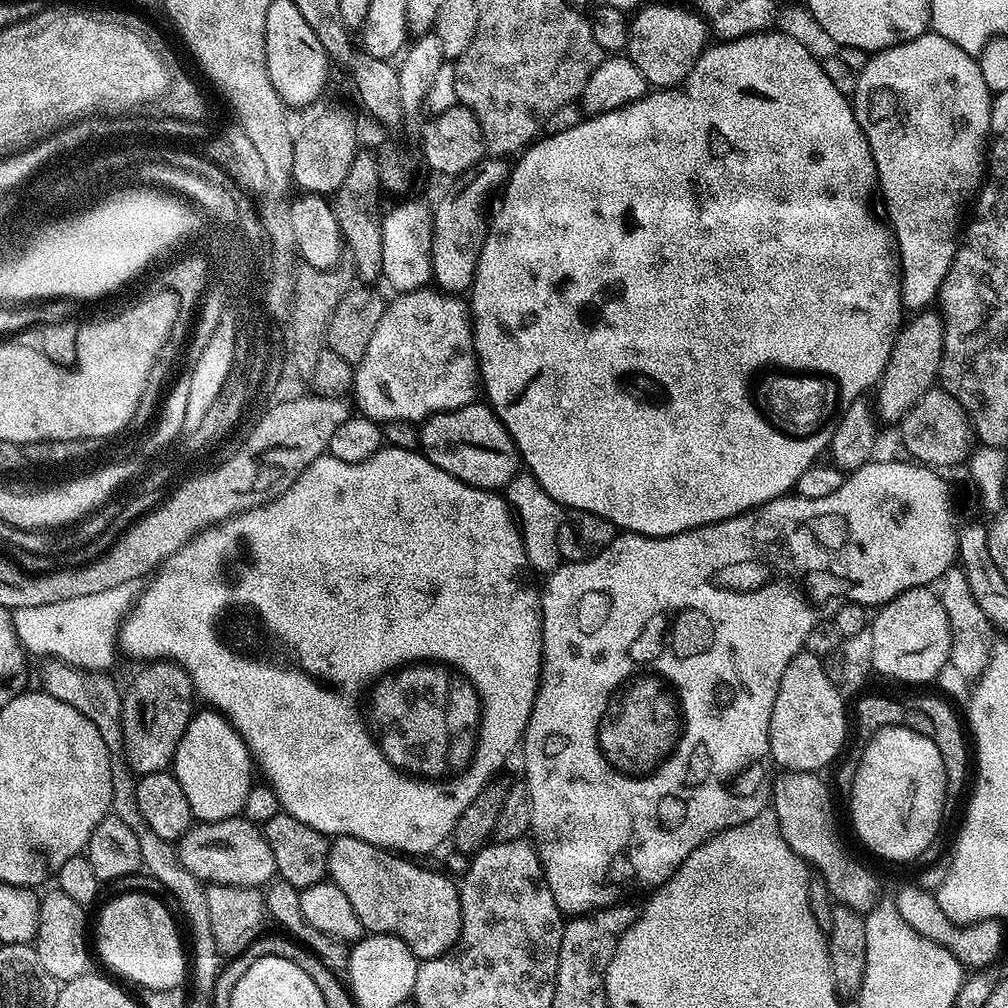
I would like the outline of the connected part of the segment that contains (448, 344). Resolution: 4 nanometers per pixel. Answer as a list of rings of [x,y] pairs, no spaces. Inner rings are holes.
[[[417,290],[405,292],[397,295],[396,301],[389,303],[382,314],[382,322],[374,329],[374,335],[370,338],[370,346],[366,346],[366,354],[355,365],[352,377],[351,395],[356,396],[356,404],[359,415],[369,416],[371,420],[383,422],[385,420],[410,420],[413,422],[423,422],[435,412],[449,412],[455,408],[461,408],[473,403],[478,396],[478,365],[476,363],[476,345],[474,343],[474,321],[470,315],[470,308],[463,299],[455,298],[453,295],[446,295],[436,290]]]

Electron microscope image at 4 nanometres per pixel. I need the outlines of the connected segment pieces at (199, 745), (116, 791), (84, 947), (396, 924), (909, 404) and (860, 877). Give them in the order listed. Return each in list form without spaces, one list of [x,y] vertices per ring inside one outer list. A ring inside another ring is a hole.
[[[216,710],[197,711],[186,726],[186,734],[178,742],[174,775],[190,802],[193,817],[200,822],[231,820],[244,810],[246,794],[254,786],[254,760],[243,738],[228,717]]]
[[[54,662],[50,664],[44,678],[43,689],[58,698],[59,701],[66,702],[80,713],[85,714],[90,722],[98,726],[98,734],[105,743],[107,752],[110,754],[110,774],[111,774],[111,813],[121,818],[126,826],[134,830],[138,837],[139,850],[142,852],[142,866],[147,870],[154,869],[159,863],[161,868],[156,876],[159,882],[166,886],[178,900],[190,926],[190,956],[194,958],[194,964],[190,966],[190,976],[194,978],[192,988],[190,987],[190,998],[193,1003],[204,1002],[211,1003],[213,998],[216,979],[220,976],[220,970],[224,964],[224,958],[217,943],[214,942],[214,934],[210,925],[210,912],[206,905],[205,887],[190,872],[184,871],[181,867],[175,866],[170,870],[167,848],[168,842],[150,830],[146,820],[139,813],[137,804],[136,774],[129,766],[128,756],[125,752],[124,731],[122,730],[122,710],[124,708],[123,691],[119,689],[102,672],[93,672],[90,670],[80,671],[71,665]]]
[[[59,890],[44,892],[40,897],[40,909],[38,910],[38,930],[34,947],[38,954],[38,962],[42,962],[42,967],[46,969],[46,974],[50,974],[54,979],[67,982],[85,975],[88,968],[88,952],[90,956],[90,916],[86,913],[85,905],[74,902],[74,898]]]
[[[337,836],[328,850],[328,876],[331,883],[346,894],[365,930],[382,936],[396,936],[406,942],[408,949],[421,961],[432,960],[443,952],[449,952],[460,936],[460,889],[455,879],[451,880],[432,868],[411,864],[408,860],[411,859],[353,836]]]
[[[920,310],[913,316],[916,317],[909,324],[907,321],[896,333],[892,353],[880,376],[874,407],[881,421],[900,421],[912,409],[914,402],[918,402],[918,398],[937,383],[940,375],[944,353],[944,318],[936,310]]]
[[[815,772],[779,773],[781,776],[771,781],[770,807],[778,818],[782,838],[825,880],[829,894],[836,904],[844,904],[855,912],[867,914],[881,895],[876,880],[868,868],[863,868],[846,849],[840,845],[840,836],[836,833],[836,808],[832,805],[833,789],[823,780],[823,775]]]

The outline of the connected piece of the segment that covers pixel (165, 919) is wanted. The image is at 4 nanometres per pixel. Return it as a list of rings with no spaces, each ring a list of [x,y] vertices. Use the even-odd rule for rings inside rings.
[[[128,892],[125,896],[116,896],[100,912],[100,917],[94,920],[94,952],[100,955],[100,960],[109,968],[109,973],[115,974],[121,981],[129,980],[132,984],[140,984],[141,989],[170,990],[179,988],[186,980],[186,944],[180,941],[180,932],[176,929],[176,920],[168,913],[168,908],[160,900],[147,896],[144,892]]]

